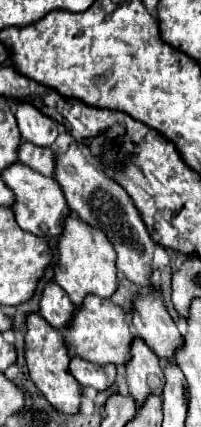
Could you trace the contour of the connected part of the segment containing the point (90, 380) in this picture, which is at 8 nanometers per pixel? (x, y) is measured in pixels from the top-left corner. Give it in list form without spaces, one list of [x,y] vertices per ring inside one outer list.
[[[78,356],[70,360],[70,372],[82,386],[92,386],[98,392],[108,390],[116,380],[116,366],[96,366]]]

